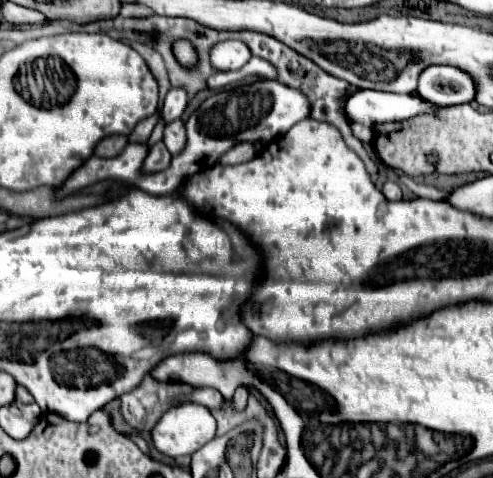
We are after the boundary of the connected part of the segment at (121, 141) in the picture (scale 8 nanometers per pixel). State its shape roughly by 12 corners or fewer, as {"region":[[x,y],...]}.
{"region":[[109,135],[95,147],[99,157],[115,157],[125,149],[125,135]]}

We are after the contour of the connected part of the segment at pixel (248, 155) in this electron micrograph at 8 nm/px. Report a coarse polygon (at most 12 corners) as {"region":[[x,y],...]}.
{"region":[[239,143],[219,159],[223,165],[251,161],[253,143]]}

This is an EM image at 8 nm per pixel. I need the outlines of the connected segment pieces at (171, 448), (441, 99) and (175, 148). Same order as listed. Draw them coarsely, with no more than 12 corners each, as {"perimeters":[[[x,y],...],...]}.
{"perimeters":[[[199,405],[167,411],[151,429],[153,447],[191,455],[215,437]],[[427,67],[417,93],[443,107],[475,97],[455,67]],[[181,119],[165,127],[163,143],[171,155],[185,147],[185,127]]]}

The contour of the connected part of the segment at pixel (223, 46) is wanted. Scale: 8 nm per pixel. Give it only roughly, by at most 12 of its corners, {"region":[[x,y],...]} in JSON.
{"region":[[221,41],[209,51],[213,63],[241,67],[251,51],[243,41]]}

